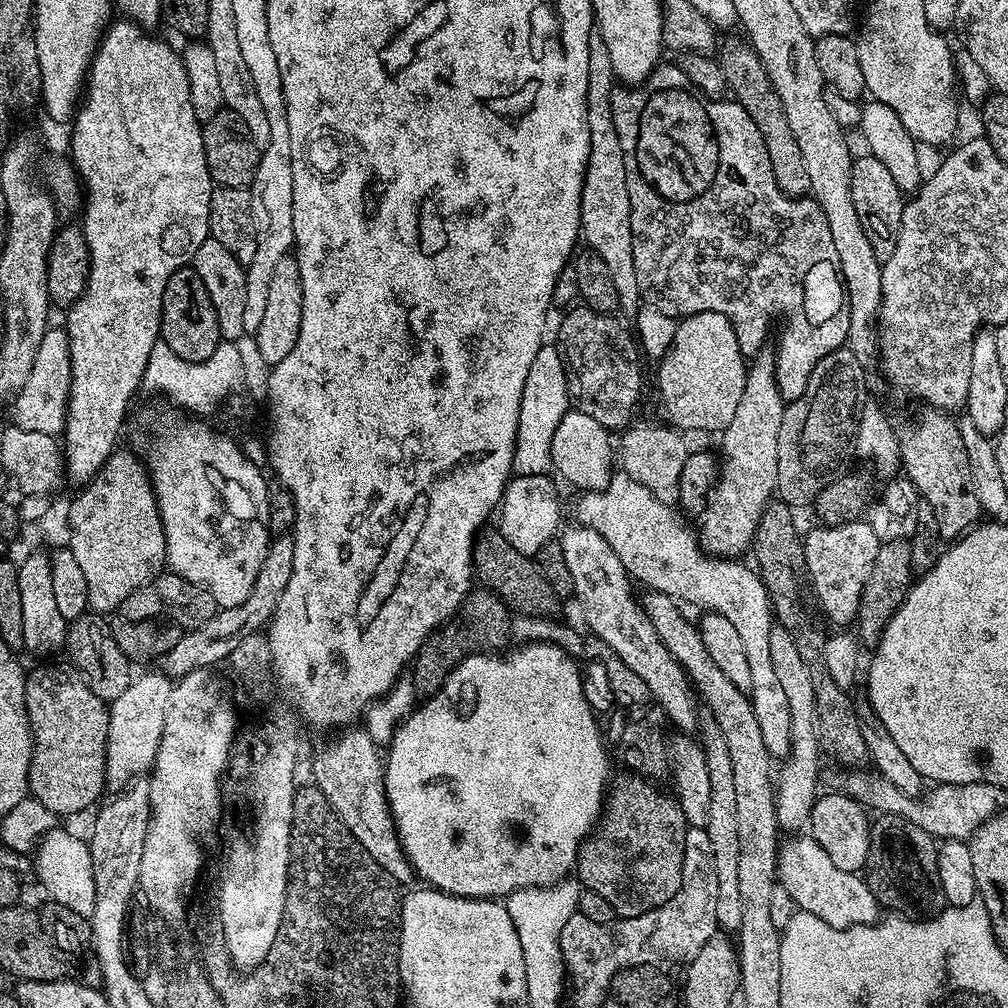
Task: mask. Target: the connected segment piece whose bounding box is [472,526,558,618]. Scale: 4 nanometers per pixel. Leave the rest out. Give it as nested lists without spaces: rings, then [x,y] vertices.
[[[488,526],[477,532],[476,541],[472,543],[472,570],[477,581],[485,589],[491,590],[500,597],[513,613],[543,614],[548,618],[555,617],[558,597],[556,591],[546,582],[533,557],[514,550],[510,542],[495,527]]]

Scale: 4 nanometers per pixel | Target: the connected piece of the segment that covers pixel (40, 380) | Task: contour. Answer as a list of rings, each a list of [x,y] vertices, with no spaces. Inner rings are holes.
[[[49,327],[42,338],[42,346],[38,346],[38,358],[34,358],[34,370],[30,370],[30,378],[26,378],[24,388],[11,397],[11,423],[22,430],[38,430],[38,434],[50,434],[59,437],[68,421],[68,396],[72,381],[70,366],[69,338],[63,327]]]

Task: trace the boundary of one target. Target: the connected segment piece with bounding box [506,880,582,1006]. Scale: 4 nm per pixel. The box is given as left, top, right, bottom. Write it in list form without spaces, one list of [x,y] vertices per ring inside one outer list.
[[[561,881],[551,888],[523,888],[507,897],[506,907],[518,930],[518,942],[522,946],[522,958],[526,962],[526,990],[533,1005],[556,1004],[564,992],[566,969],[560,953],[562,926],[578,911],[581,885],[575,881]]]

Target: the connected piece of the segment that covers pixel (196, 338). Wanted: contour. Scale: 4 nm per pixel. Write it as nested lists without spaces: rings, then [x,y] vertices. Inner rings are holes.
[[[195,267],[174,270],[166,282],[166,290],[162,294],[160,339],[174,350],[174,354],[178,354],[178,358],[186,358],[186,362],[206,362],[222,342],[214,302],[210,302],[210,294],[206,294],[206,286],[202,278],[198,278]]]

